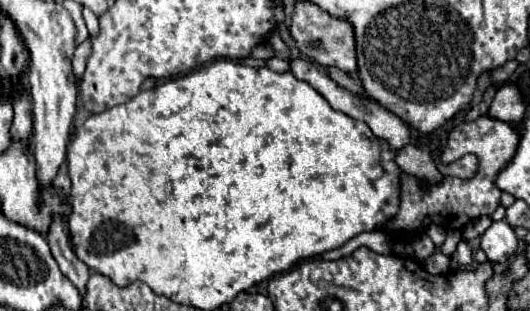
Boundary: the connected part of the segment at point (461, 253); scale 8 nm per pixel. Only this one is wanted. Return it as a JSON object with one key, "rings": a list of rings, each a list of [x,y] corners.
{"rings":[[[459,242],[459,246],[457,246],[457,250],[453,252],[453,258],[461,264],[461,266],[467,266],[467,264],[471,264],[471,260],[473,260],[473,254],[471,254],[471,250],[469,250],[469,246],[467,246],[467,242]]]}

